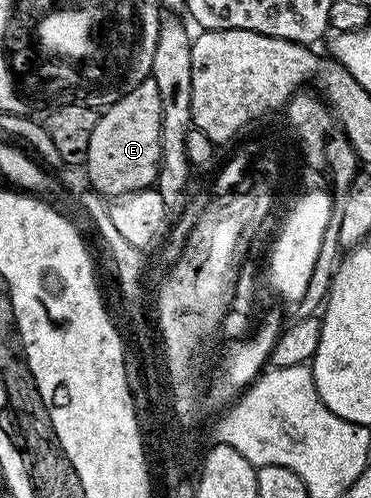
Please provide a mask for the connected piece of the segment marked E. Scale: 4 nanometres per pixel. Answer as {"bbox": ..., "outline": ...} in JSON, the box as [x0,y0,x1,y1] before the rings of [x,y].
{"bbox":[84,77,160,196],"outline":[[[152,77],[144,79],[128,96],[101,111],[96,132],[92,132],[92,140],[88,144],[88,156],[84,163],[84,171],[90,177],[89,184],[103,196],[127,194],[133,190],[145,190],[153,187],[158,180],[158,161],[160,160],[160,96],[156,92],[156,80]]]}

